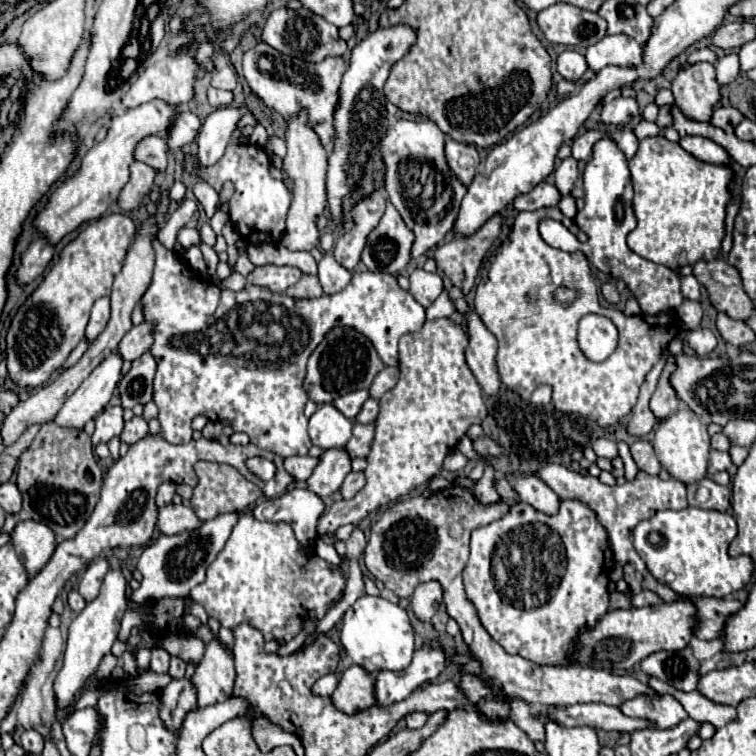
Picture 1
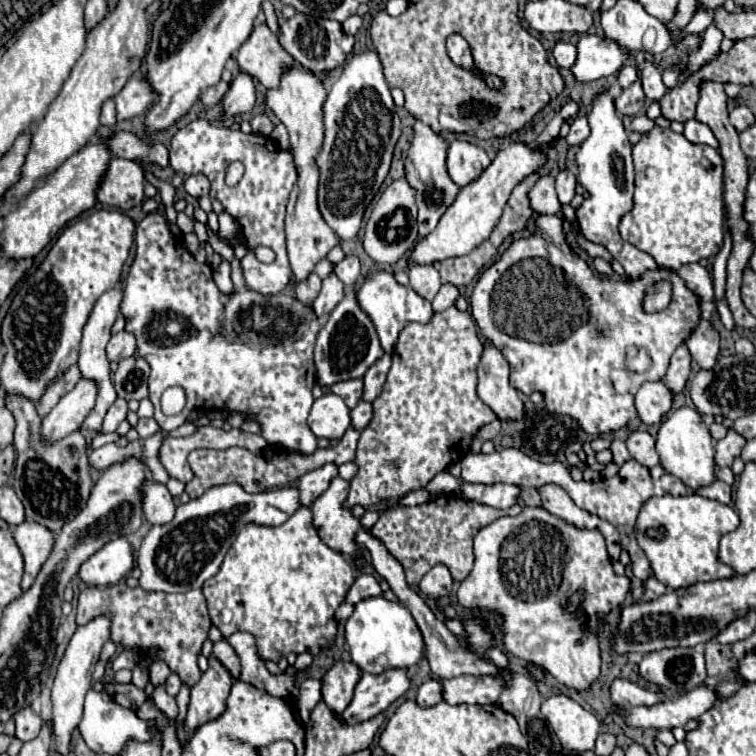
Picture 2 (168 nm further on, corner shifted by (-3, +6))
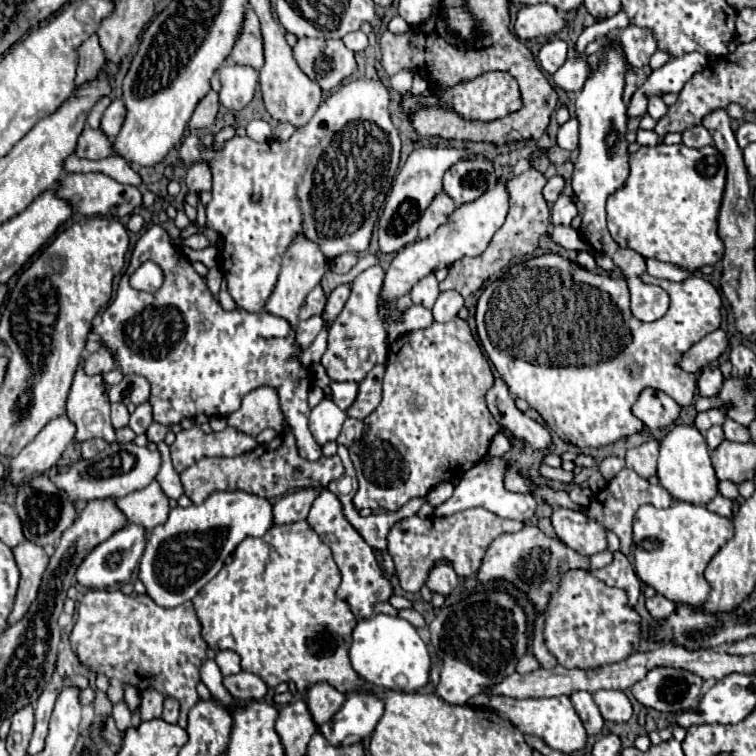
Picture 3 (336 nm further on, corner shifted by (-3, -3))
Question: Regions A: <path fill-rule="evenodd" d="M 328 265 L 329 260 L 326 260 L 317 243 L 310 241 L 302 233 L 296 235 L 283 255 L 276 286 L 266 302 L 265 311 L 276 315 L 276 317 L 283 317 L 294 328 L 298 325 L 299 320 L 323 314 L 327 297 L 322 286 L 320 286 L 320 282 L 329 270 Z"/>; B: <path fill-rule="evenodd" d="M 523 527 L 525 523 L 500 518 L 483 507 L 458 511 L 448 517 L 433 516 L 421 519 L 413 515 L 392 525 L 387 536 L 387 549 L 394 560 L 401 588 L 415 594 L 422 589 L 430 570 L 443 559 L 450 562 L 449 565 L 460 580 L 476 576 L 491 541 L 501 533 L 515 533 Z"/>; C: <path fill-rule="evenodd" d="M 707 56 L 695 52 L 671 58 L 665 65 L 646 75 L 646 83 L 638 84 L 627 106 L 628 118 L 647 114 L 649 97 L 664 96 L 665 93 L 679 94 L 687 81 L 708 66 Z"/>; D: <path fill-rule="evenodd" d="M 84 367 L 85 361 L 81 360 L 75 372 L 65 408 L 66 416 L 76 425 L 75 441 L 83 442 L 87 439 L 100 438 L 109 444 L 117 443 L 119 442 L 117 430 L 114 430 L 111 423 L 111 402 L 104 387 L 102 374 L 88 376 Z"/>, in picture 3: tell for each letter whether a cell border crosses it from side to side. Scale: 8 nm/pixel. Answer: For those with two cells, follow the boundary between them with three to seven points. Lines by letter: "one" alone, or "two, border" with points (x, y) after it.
A: two, border (319, 284), (305, 297), (300, 305), (298, 311), (299, 319)
B: one
C: one
D: one

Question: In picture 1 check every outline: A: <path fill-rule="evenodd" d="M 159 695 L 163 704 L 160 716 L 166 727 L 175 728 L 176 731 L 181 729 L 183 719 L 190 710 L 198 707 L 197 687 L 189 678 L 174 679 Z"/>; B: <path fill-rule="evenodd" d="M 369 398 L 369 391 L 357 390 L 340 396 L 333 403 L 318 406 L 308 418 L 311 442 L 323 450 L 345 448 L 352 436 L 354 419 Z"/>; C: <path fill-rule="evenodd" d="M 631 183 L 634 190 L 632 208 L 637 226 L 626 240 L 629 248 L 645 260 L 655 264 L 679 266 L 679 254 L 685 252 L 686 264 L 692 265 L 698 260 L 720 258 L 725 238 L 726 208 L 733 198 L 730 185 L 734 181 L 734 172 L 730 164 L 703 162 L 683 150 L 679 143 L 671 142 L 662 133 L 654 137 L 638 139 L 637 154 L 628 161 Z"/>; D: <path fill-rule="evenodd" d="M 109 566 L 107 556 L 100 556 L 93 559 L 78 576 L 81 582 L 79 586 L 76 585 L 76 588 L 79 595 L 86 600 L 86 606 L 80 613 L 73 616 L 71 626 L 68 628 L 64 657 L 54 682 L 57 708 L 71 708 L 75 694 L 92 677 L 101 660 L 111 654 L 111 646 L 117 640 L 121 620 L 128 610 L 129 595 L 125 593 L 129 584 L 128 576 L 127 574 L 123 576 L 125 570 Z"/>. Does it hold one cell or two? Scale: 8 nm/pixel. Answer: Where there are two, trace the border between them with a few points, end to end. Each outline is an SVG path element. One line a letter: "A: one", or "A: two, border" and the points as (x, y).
A: one
B: two, border (331, 403), (342, 413), (353, 421)
C: one
D: two, border (110, 568), (103, 577), (96, 596), (86, 603)

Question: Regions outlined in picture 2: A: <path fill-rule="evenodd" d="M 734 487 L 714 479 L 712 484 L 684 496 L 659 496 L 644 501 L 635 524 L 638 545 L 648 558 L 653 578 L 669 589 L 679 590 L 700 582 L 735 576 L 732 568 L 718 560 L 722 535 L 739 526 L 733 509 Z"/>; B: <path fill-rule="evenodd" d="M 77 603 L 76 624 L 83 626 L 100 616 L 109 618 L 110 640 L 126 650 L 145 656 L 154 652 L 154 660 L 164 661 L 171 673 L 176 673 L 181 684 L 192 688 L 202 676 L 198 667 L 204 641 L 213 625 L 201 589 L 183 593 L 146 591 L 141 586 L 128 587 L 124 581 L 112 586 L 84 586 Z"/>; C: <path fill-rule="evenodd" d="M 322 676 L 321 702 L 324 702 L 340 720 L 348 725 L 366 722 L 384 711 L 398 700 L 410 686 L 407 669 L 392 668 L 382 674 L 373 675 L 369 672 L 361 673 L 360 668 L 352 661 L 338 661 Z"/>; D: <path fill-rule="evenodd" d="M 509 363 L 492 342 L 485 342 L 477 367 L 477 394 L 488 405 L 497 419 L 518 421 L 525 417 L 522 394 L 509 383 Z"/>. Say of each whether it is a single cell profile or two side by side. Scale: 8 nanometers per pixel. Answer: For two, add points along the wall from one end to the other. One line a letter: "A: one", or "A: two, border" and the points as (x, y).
A: two, border (695, 491), (705, 497), (732, 505)
B: one
C: two, border (361, 673), (353, 688), (351, 699), (339, 715)
D: one

